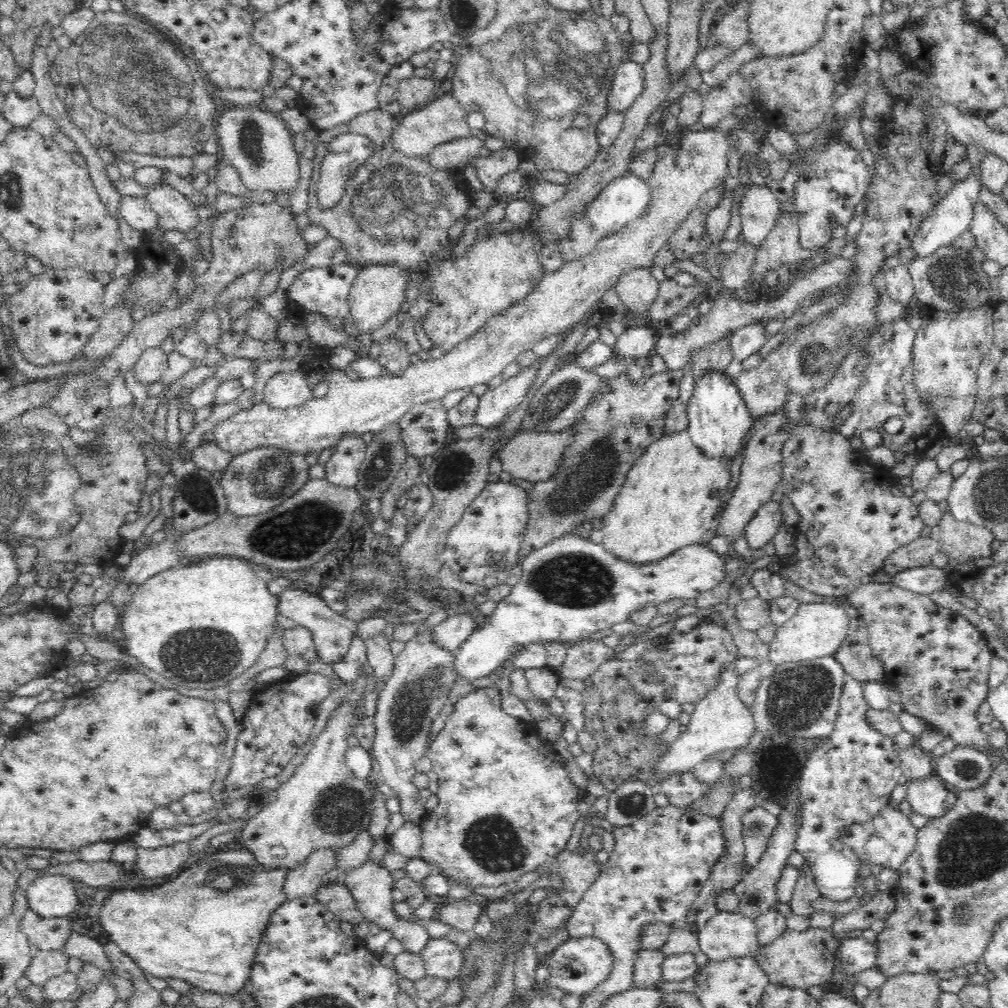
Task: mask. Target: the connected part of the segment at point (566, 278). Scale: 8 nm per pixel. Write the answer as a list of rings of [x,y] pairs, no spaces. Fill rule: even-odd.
[[[712,130],[704,132],[687,132],[678,141],[678,152],[688,152],[692,156],[692,162],[688,166],[674,164],[672,168],[655,170],[654,176],[648,180],[652,188],[652,201],[644,214],[632,222],[599,238],[591,249],[565,263],[552,272],[547,272],[533,286],[533,289],[520,302],[510,305],[502,312],[490,317],[484,326],[480,327],[475,334],[468,336],[452,350],[445,352],[438,358],[426,361],[418,360],[412,363],[401,375],[360,378],[351,380],[340,369],[326,375],[324,380],[329,384],[324,396],[308,399],[303,405],[293,406],[286,410],[270,408],[267,404],[259,403],[250,409],[244,409],[234,416],[219,423],[213,429],[216,443],[224,450],[235,455],[242,454],[245,450],[260,445],[272,445],[277,447],[288,447],[292,451],[306,451],[320,453],[330,446],[335,447],[344,438],[360,438],[366,432],[378,433],[381,430],[398,424],[399,420],[413,407],[426,401],[443,400],[446,394],[463,388],[472,388],[478,384],[487,384],[496,375],[503,372],[508,363],[514,362],[516,357],[525,350],[532,349],[540,340],[551,335],[563,337],[572,328],[572,325],[580,322],[588,316],[599,305],[599,300],[606,290],[618,282],[622,274],[629,270],[640,267],[650,268],[653,265],[656,252],[669,242],[670,235],[680,226],[680,223],[690,214],[690,211],[698,206],[698,202],[704,192],[718,186],[723,178],[728,175],[727,159],[729,146],[725,136]],[[678,172],[678,182],[672,182],[672,174]]]

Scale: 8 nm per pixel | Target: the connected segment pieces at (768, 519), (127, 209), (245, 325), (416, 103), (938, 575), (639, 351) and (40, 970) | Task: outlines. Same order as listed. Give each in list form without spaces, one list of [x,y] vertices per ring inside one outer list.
[[[780,501],[765,502],[745,527],[751,550],[760,549],[771,543],[783,522],[785,521]]]
[[[123,196],[118,210],[132,228],[143,234],[148,234],[159,227],[160,215],[158,215],[158,211],[154,210],[143,196]]]
[[[263,306],[252,307],[231,320],[231,331],[247,334],[257,341],[274,341],[278,336],[278,323],[279,320],[270,316]]]
[[[406,78],[400,80],[397,84],[397,92],[394,100],[398,101],[401,107],[406,111],[411,108],[424,106],[431,101],[432,95],[437,89],[437,80],[435,78]]]
[[[933,565],[904,568],[892,576],[892,582],[901,588],[928,595],[944,589],[947,580],[947,572]]]
[[[642,323],[635,328],[627,326],[624,333],[617,337],[617,358],[632,362],[647,360],[652,355],[657,335],[650,323]]]
[[[63,949],[37,950],[26,976],[32,983],[43,985],[48,979],[69,972],[68,962],[70,962],[70,956]]]

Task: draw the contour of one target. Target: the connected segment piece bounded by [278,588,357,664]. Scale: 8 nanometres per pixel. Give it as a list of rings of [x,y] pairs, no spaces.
[[[286,589],[279,598],[279,613],[293,620],[294,624],[305,626],[312,631],[313,646],[318,651],[319,658],[325,663],[339,662],[347,654],[352,637],[357,633],[357,621],[334,612],[321,597],[314,597],[304,591]]]

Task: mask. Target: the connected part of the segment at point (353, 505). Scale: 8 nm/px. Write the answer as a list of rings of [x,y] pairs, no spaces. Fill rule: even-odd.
[[[308,479],[306,484],[272,510],[257,515],[239,515],[230,510],[220,518],[202,527],[189,530],[184,541],[179,543],[185,556],[234,557],[244,558],[256,564],[268,564],[271,570],[304,570],[328,555],[337,541],[349,530],[356,510],[364,509],[365,501],[353,488],[339,488],[324,479]]]

